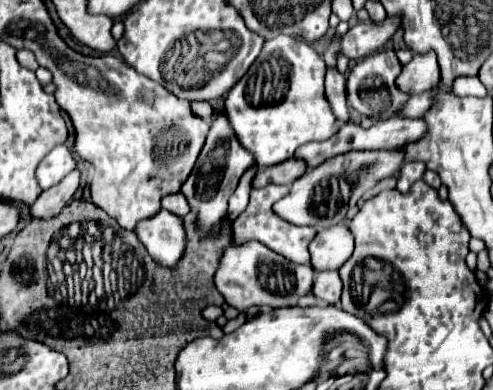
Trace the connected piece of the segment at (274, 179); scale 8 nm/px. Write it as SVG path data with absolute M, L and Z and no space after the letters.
M287 159L257 172L253 179L253 189L263 189L267 185L287 185L290 187L295 179L299 179L307 171L307 163L303 159Z

